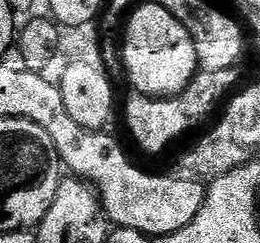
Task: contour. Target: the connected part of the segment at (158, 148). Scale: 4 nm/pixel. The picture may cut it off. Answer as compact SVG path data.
M233 68L222 72L197 73L191 84L172 98L149 98L146 94L129 93L128 103L125 106L123 103L122 114L124 110L124 122L128 125L133 140L140 145L142 151L152 156L170 149L195 126L203 127L203 122L208 117L211 119L227 103L233 91L241 85L238 71L239 69Z

